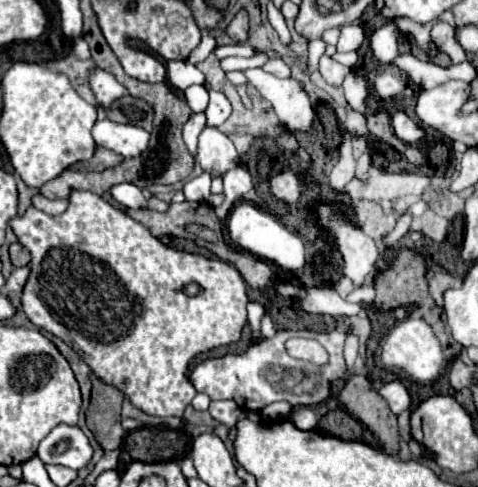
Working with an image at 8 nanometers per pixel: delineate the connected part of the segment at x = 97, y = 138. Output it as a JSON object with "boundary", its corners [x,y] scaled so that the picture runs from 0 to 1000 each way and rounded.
{"boundary":[[[211,244],[195,257],[195,290],[257,322],[287,322],[308,306],[312,273],[287,257],[253,257]]]}

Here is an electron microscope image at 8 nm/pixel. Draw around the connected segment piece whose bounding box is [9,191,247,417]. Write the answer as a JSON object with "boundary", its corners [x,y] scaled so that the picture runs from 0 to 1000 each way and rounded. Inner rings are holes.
{"boundary":[[[153,392],[144,400],[144,425],[128,441],[115,441],[111,446],[111,441],[98,441],[98,437],[73,429],[73,425],[61,425],[48,441],[27,446],[19,454],[19,462],[23,462],[27,478],[36,483],[40,499],[48,507],[56,507],[61,520],[65,520],[65,540],[61,540],[65,565],[61,565],[61,573],[52,581],[48,610],[44,610],[44,626],[48,626],[48,639],[56,643],[56,651],[61,651],[61,659],[69,667],[77,667],[82,676],[94,676],[94,680],[111,684],[115,692],[132,696],[190,754],[190,762],[199,766],[199,774],[207,774],[224,791],[245,795],[274,823],[278,836],[295,840],[308,852],[324,852],[324,856],[362,856],[366,852],[366,856],[379,856],[383,852],[383,840],[408,815],[408,795],[395,782],[395,749],[400,749],[400,737],[408,729],[425,725],[425,721],[446,717],[446,713],[479,708],[479,704],[500,700],[504,676],[517,667],[517,634],[513,634],[513,626],[517,626],[517,598],[513,598],[517,585],[513,585],[504,561],[496,561],[496,552],[487,552],[487,544],[479,544],[475,536],[467,536],[454,528],[433,532],[418,522],[387,520],[387,515],[374,515],[374,511],[362,511],[362,507],[341,503],[295,458],[287,458],[266,437],[257,437],[253,429],[228,421],[215,405],[207,405],[207,400],[190,396],[190,392]],[[395,581],[412,581],[421,598],[412,606],[391,606],[387,602],[387,589]]]}

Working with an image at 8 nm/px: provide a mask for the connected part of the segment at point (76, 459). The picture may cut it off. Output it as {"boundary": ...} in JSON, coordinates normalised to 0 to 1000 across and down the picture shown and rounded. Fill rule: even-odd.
{"boundary":[[[119,873],[82,914],[77,934],[90,951],[169,963],[186,951],[195,922],[161,873]]]}

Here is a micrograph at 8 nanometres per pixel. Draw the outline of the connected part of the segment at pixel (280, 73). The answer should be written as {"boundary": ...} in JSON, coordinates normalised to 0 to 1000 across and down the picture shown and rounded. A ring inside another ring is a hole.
{"boundary":[[[567,121],[567,125],[559,125],[559,129],[550,133],[550,146],[567,150],[567,154],[575,154],[575,158],[588,158],[588,162],[605,162],[605,158],[609,158],[605,138],[600,138],[596,125],[588,125],[588,121]]]}

